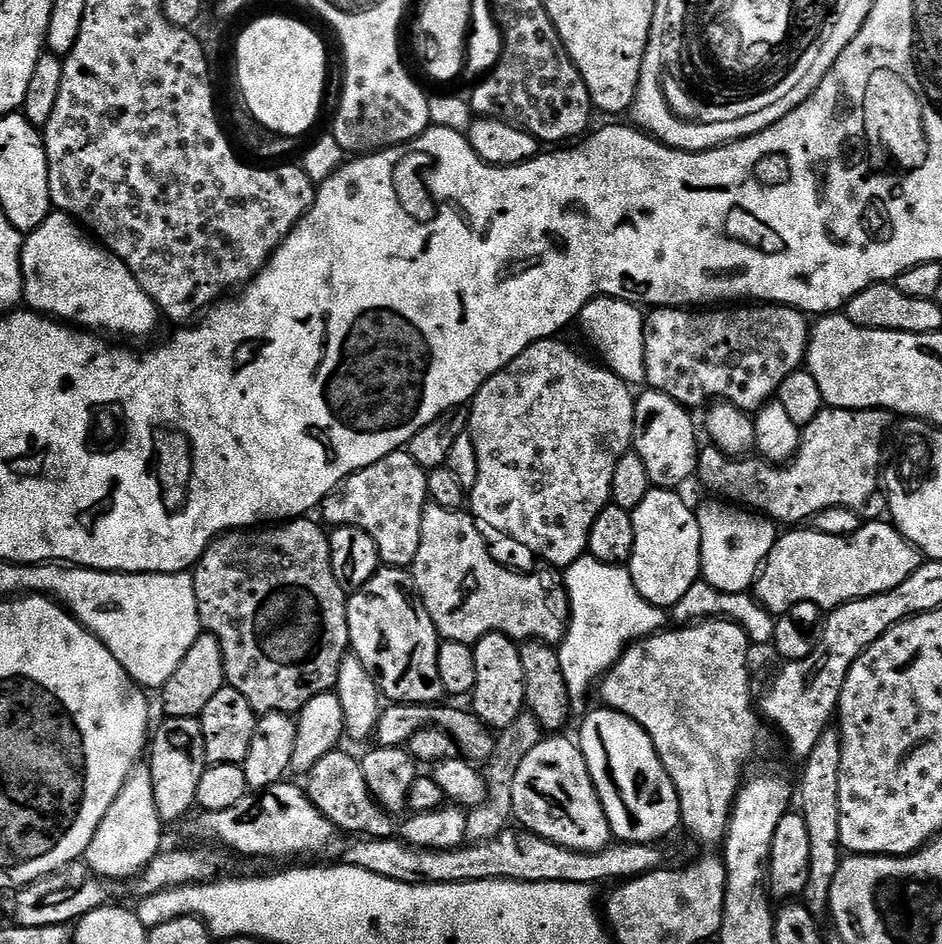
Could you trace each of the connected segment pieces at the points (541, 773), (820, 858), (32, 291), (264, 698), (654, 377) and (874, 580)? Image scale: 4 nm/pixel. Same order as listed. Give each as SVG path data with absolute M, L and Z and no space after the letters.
M564 734L540 739L538 746L522 758L522 766L514 777L512 815L519 827L579 852L597 852L614 840L579 743L567 740Z
M836 730L824 732L814 750L803 757L804 769L798 780L798 811L806 822L806 831L810 837L810 864L808 877L804 887L802 902L812 911L812 915L820 918L829 911L828 899L830 890L834 886L834 874L838 874L842 849L840 846L840 819L842 810L838 806L838 770L842 764L842 748L840 733Z
M49 212L42 226L24 236L24 249L20 252L19 280L24 283L23 303L42 316L55 318L60 322L71 322L84 330L105 328L106 331L117 332L120 336L148 336L156 328L156 303L138 286L128 267L95 239L89 238L85 229L64 212Z
M297 518L279 526L268 526L263 530L237 530L225 532L223 536L217 536L209 544L208 549L201 554L194 565L192 581L194 582L194 598L198 598L198 618L201 629L207 635L216 636L222 648L224 659L224 679L227 687L238 690L243 694L246 702L260 716L271 712L287 712L298 714L310 698L314 698L323 692L331 692L338 682L338 670L342 666L344 657L349 655L350 645L348 643L348 596L338 586L338 578L334 578L334 570L330 562L329 533L319 523L312 521L312 518Z
M752 302L747 306L720 306L715 310L653 308L647 313L644 328L645 378L651 391L670 394L674 402L689 410L703 409L709 402L723 402L755 414L775 397L786 377L801 371L808 351L810 320L797 308Z
M864 522L857 532L849 536L835 536L832 532L811 532L808 526L788 532L777 539L770 550L764 567L760 569L754 585L754 595L764 609L773 614L788 614L795 604L817 604L823 610L831 610L851 600L877 596L894 586L902 586L922 563L921 553L891 523Z

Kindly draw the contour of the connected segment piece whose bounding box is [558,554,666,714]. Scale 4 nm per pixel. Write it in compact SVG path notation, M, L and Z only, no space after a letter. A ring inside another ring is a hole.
M583 555L563 573L564 584L568 587L568 604L572 607L572 616L567 617L568 631L558 645L560 661L562 662L562 678L566 682L568 702L573 713L584 714L589 711L588 691L593 691L594 685L619 662L620 655L630 644L654 636L665 627L665 609L651 604L634 586L634 578L627 567L619 564L603 564L590 555Z

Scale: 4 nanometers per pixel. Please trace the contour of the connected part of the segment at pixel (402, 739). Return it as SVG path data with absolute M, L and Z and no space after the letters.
M394 704L381 707L378 726L374 737L375 747L404 748L418 734L427 728L440 728L457 746L459 755L469 762L486 762L496 749L496 736L493 729L484 724L476 713L464 708L444 708L430 704Z

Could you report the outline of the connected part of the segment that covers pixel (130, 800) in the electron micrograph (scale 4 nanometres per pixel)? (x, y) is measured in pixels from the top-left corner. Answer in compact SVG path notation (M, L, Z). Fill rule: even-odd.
M141 762L132 769L132 773L126 778L118 798L114 798L110 810L106 810L106 818L102 818L102 822L98 822L98 830L94 830L94 838L90 842L88 849L84 851L83 863L87 864L88 869L102 880L113 882L131 881L139 876L140 871L153 858L160 855L162 851L160 839L163 838L164 831L166 831L166 825L161 820L158 814L158 806L154 802L154 782L150 778L150 770L147 763Z

